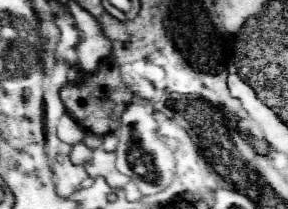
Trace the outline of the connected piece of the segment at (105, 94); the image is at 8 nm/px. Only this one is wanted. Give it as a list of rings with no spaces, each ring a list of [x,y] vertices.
[[[101,69],[99,73],[87,75],[83,79],[83,83],[61,89],[61,99],[63,99],[63,105],[67,107],[67,111],[79,121],[79,125],[83,129],[97,133],[97,135],[107,135],[117,129],[121,113],[133,101],[133,93],[121,81],[121,75],[103,75],[103,69]]]

